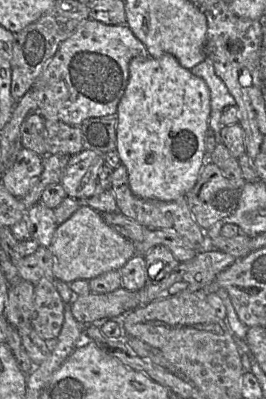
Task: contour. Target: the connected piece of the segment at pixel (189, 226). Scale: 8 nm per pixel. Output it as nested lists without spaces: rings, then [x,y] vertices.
[[[120,163],[113,169],[111,177],[111,191],[113,192],[118,209],[124,215],[136,220],[149,229],[172,228],[188,241],[197,251],[214,249],[207,239],[204,230],[194,220],[188,208],[186,197],[174,201],[161,201],[151,198],[141,198],[133,194],[129,186],[128,174],[125,165]]]

